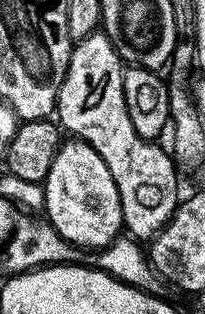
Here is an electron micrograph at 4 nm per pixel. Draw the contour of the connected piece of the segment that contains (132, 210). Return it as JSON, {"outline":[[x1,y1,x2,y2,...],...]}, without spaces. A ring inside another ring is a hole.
{"outline":[[105,32,88,34,71,48,68,71,58,92,56,117,67,134,87,141,96,155,104,159,108,171,112,171,116,191,120,195,125,232,134,239,153,239,178,209,180,173,173,156,166,149,165,153,158,143,144,140,136,127,132,127,124,99,123,72,124,62]]}

